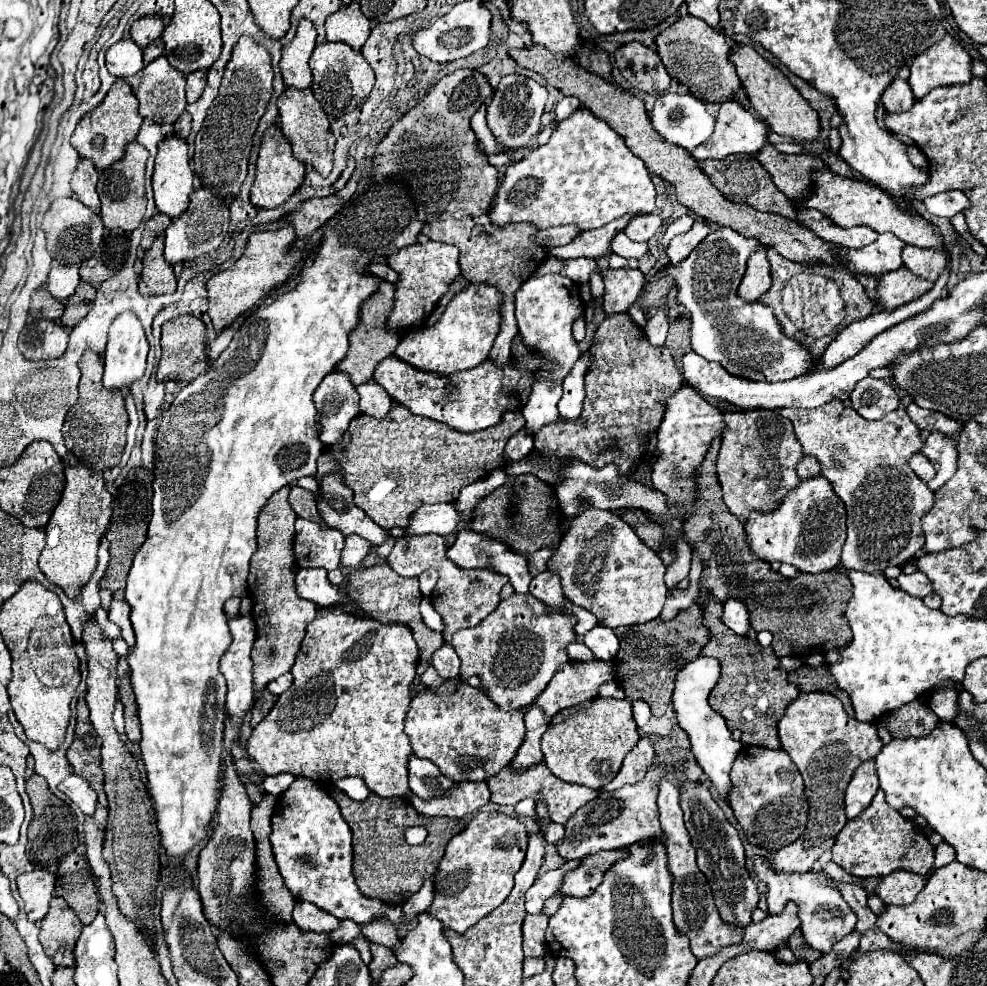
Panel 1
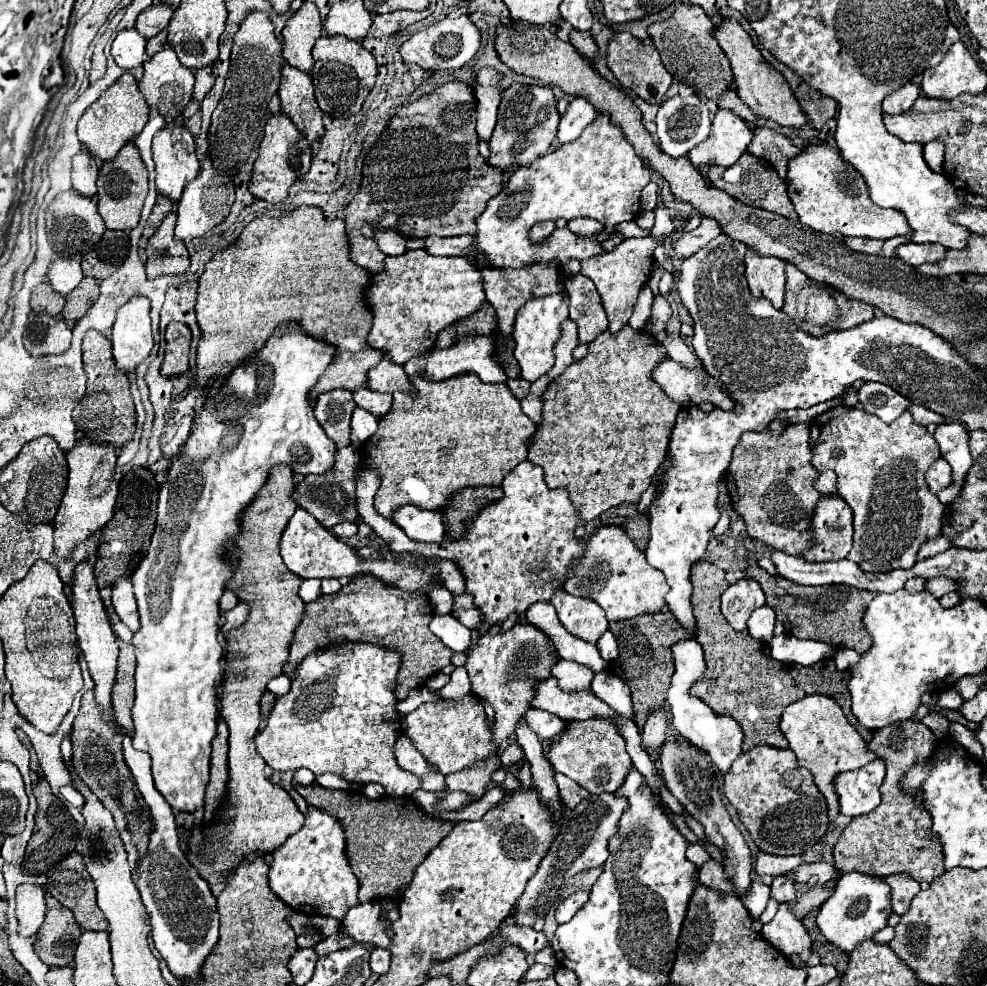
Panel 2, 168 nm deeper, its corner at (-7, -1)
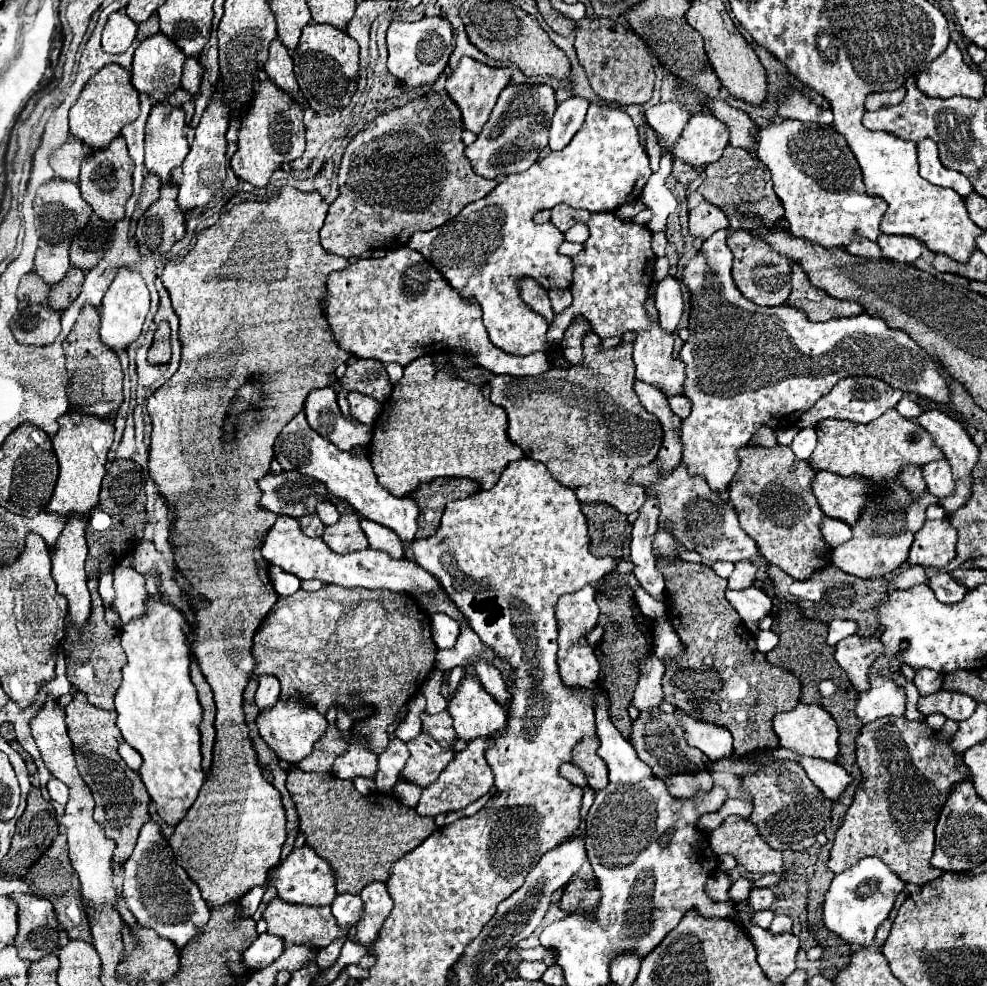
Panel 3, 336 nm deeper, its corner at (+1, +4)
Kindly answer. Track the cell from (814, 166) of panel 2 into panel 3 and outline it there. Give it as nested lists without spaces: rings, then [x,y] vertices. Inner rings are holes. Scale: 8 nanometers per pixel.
[[[790,118],[760,124],[756,130],[756,158],[770,168],[774,190],[784,204],[792,236],[824,248],[846,248],[854,236],[878,238],[886,202],[862,190],[860,166],[846,140],[832,126]]]

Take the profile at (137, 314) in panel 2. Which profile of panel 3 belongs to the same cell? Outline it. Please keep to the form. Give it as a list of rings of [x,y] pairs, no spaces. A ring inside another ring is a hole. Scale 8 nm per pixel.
[[[122,266],[118,270],[116,278],[112,280],[112,284],[108,286],[104,300],[102,300],[102,308],[100,308],[100,338],[102,338],[102,342],[116,352],[126,350],[128,344],[132,344],[140,336],[148,310],[150,310],[150,294],[148,294],[148,286],[146,286],[144,278],[140,276],[140,272],[134,272],[126,266]]]

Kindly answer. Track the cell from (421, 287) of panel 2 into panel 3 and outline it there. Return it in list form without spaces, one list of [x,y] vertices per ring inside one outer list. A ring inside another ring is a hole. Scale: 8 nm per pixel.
[[[396,248],[388,250],[384,258],[364,258],[354,264],[350,264],[344,270],[332,272],[326,280],[326,296],[320,300],[322,314],[330,326],[330,332],[336,340],[336,344],[350,352],[356,358],[374,358],[384,364],[398,362],[400,366],[410,364],[412,360],[420,356],[434,356],[442,352],[454,352],[462,354],[474,360],[476,366],[490,370],[492,374],[508,374],[508,376],[536,376],[550,368],[548,354],[534,352],[530,356],[510,356],[502,350],[498,350],[482,324],[482,310],[458,296],[454,288],[442,280],[440,272],[430,266],[420,252],[414,252],[410,248]]]

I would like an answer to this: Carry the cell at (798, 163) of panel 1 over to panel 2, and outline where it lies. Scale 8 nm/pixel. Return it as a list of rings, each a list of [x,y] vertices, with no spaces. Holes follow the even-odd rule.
[[[754,127],[754,129],[756,129],[756,135],[754,135],[754,141],[752,141],[748,153],[770,161],[772,167],[778,171],[780,179],[786,181],[788,163],[790,163],[790,159],[798,157],[800,149],[788,137],[784,137],[780,133],[774,133],[764,127]]]

